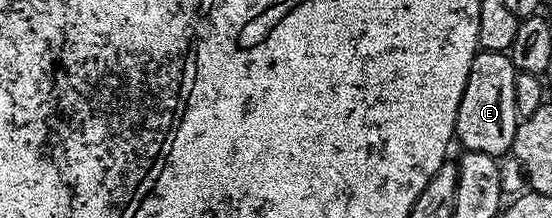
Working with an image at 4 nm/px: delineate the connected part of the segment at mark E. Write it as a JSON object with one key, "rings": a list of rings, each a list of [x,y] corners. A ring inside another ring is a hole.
{"rings":[[[476,50],[455,122],[455,139],[463,142],[462,146],[466,150],[496,157],[503,157],[503,154],[506,156],[510,152],[515,128],[519,126],[520,120],[515,113],[513,93],[516,74],[510,54]]]}

